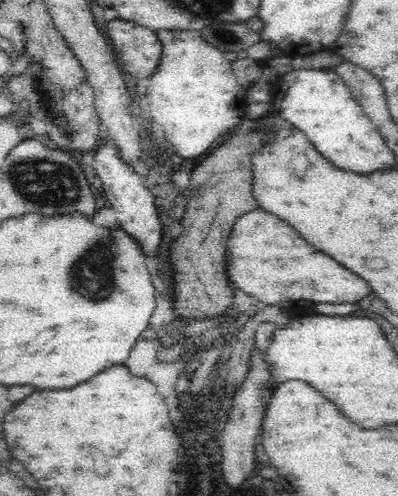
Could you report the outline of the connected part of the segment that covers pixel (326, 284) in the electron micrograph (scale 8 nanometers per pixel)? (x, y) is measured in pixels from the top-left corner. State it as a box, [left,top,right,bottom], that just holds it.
[226,210,372,304]

